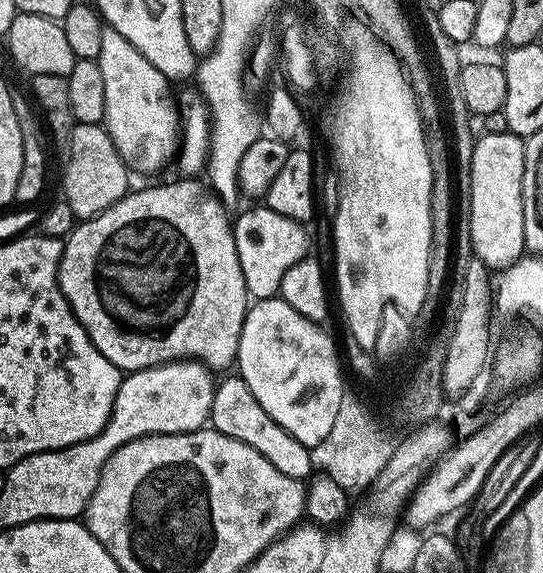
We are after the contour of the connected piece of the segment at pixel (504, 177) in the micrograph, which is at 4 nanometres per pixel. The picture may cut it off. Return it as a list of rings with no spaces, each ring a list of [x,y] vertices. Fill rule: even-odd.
[[[511,131],[479,135],[471,152],[470,222],[473,255],[489,266],[506,266],[526,248],[524,238],[524,154],[526,141]]]

